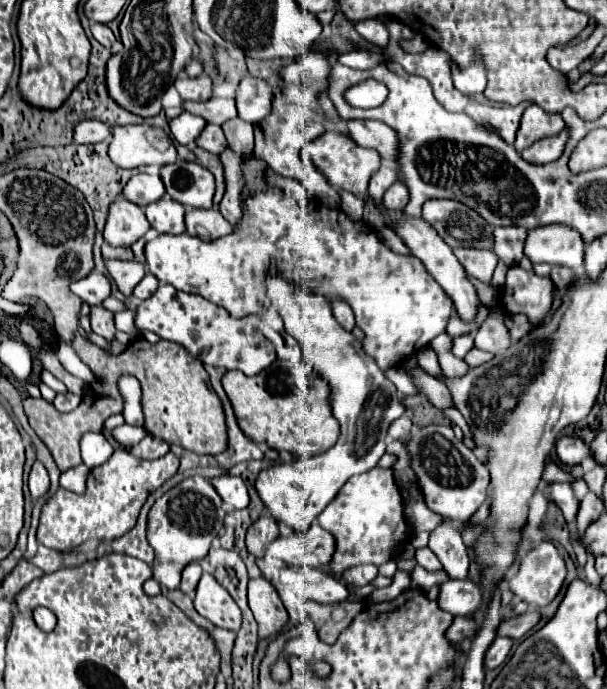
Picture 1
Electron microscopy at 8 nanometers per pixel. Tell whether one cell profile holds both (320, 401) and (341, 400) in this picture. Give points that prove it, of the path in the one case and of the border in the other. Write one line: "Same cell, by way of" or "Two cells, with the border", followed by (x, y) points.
Two cells, with the border (338, 440), (341, 434), (340, 423), (332, 414), (330, 385), (326, 382), (325, 378), (322, 378), (322, 376), (310, 369)

